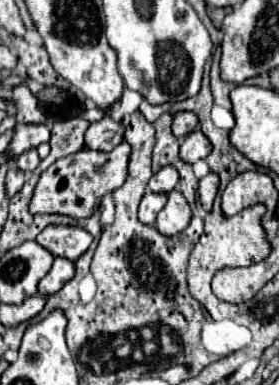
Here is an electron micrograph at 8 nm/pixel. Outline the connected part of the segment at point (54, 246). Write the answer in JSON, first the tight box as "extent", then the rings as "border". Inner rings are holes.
{"extent":[37,225,93,261],"border":[[[49,225],[37,235],[37,243],[51,251],[55,257],[65,257],[69,261],[77,261],[91,245],[93,237],[73,225]]]}

